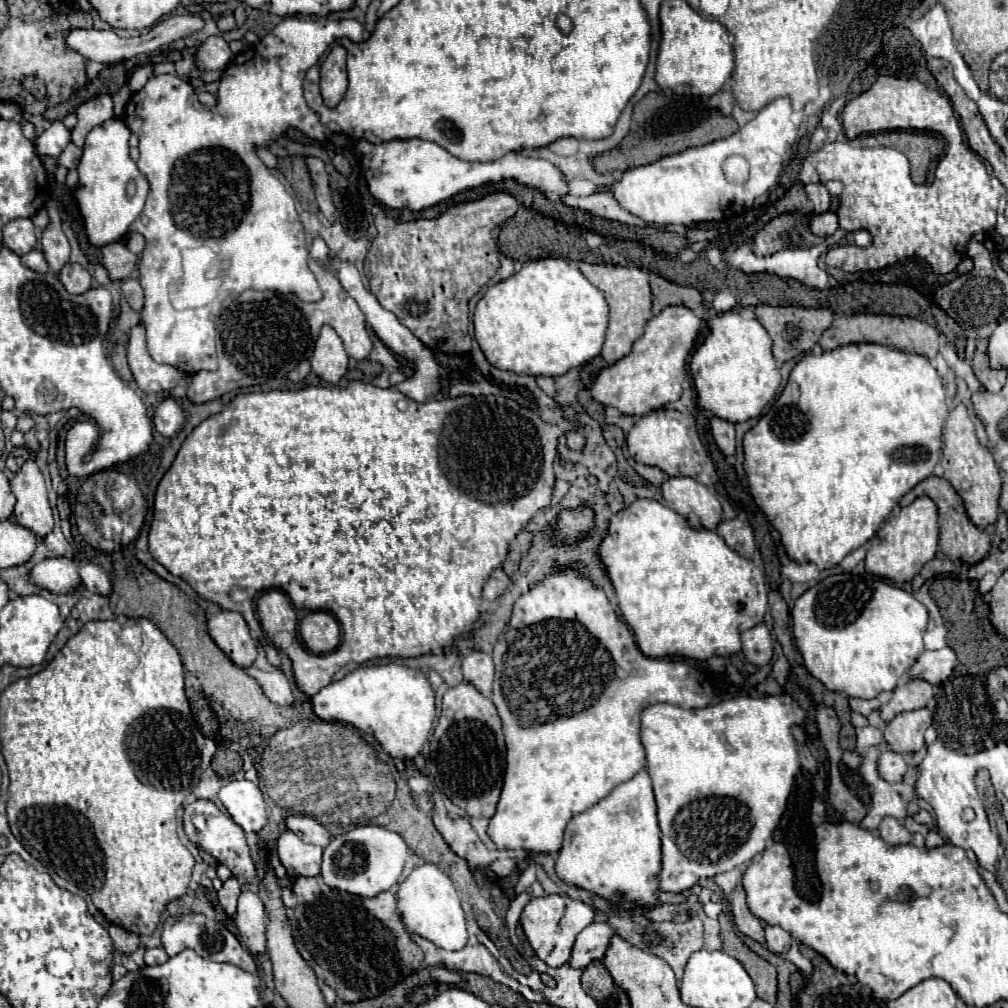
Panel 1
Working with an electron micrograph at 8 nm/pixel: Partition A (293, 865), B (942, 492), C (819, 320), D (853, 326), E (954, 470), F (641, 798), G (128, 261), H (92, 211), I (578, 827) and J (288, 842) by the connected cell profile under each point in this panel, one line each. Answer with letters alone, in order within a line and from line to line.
A J
B
C
D
E
F I
G
H

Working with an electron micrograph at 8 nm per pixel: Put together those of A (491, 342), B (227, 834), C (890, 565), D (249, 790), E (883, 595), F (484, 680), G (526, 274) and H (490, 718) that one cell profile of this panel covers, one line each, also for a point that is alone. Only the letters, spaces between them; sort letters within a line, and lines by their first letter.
A G
B
C
D
E
F
H

